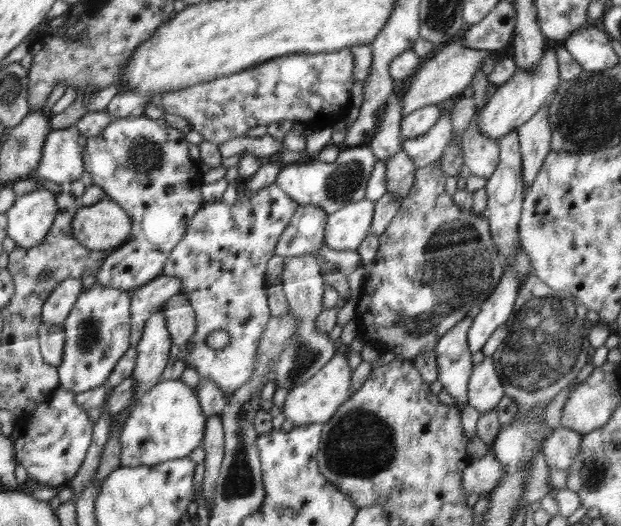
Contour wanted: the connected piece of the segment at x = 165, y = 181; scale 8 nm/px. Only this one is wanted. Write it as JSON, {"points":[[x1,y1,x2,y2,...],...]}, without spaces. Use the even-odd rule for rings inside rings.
{"points":[[143,114,142,116,124,116,122,118,113,119,106,128,102,129,102,132,100,132,98,136,87,138,84,152,85,171,90,174,90,178,92,178,93,184,102,188,102,190,105,192,105,196,110,200,117,202,122,207,124,212,129,213,130,218,132,219,129,239,126,239,122,246,109,250,108,256,105,258,102,266,100,266,98,269,98,272,96,272,96,281,101,286,131,292,132,290,138,289,139,287,144,286,144,284,154,280,154,278,160,277,163,274,163,268,168,255,178,244,178,241,182,240,190,219,205,204,201,193,202,185,205,183,203,172,199,168,199,162,190,158,188,155,188,141,186,141,184,136,185,132,178,130,177,128,172,128,165,121,164,115,160,117,160,119,150,119,145,114]]}

